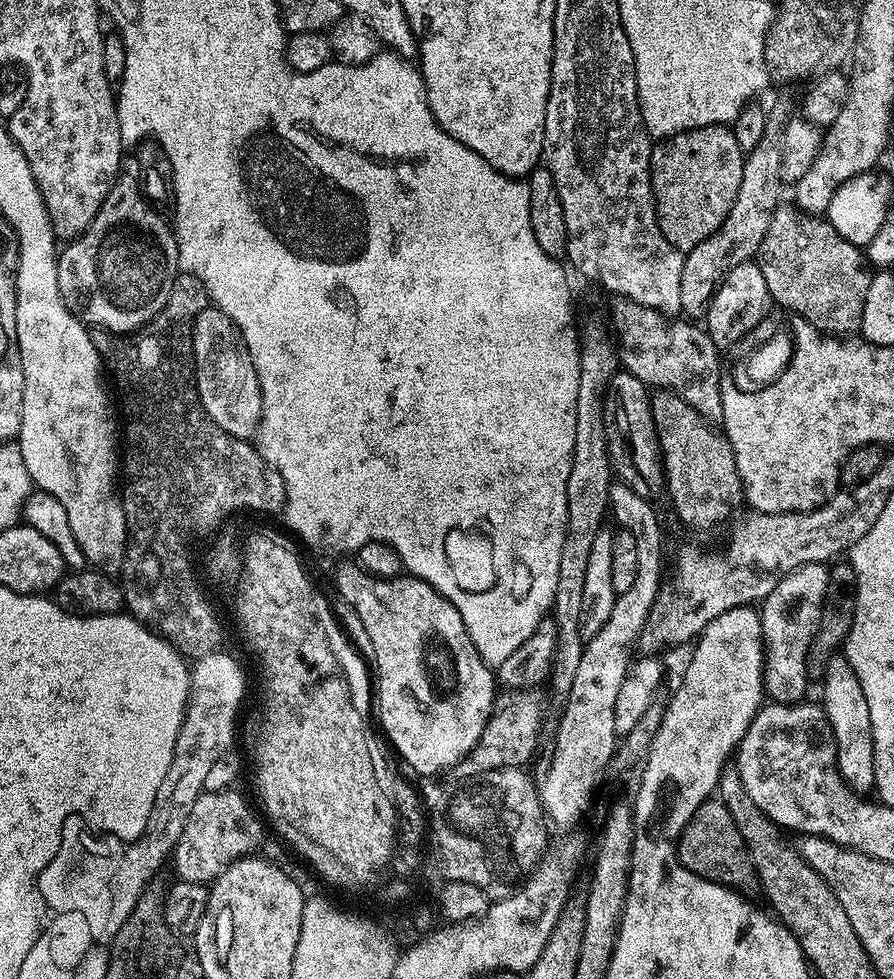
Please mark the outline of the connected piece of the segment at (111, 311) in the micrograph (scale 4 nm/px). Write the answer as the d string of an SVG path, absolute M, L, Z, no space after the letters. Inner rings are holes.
M127 174L121 175L106 194L106 198L102 202L102 206L98 210L94 222L90 222L90 226L81 236L77 236L75 240L63 245L62 251L59 253L56 261L58 290L60 291L60 297L65 306L85 325L95 326L97 329L107 330L117 334L132 334L137 330L143 329L144 325L151 324L152 319L168 305L168 296L172 293L172 283L175 282L178 275L178 250L176 249L176 237L173 229L170 227L169 221L167 224L154 209L156 208L145 199L137 181L133 179L131 175L130 177L128 177Z

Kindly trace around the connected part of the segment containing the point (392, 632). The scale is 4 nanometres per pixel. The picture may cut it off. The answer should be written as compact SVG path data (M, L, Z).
M356 562L344 564L337 570L336 588L341 598L356 611L372 643L372 656L376 659L376 672L380 675L374 680L378 689L380 724L389 742L412 772L424 768L421 777L432 778L443 768L453 769L478 742L498 695L493 669L484 663L474 642L470 642L462 614L458 614L458 610L441 592L434 590L434 586L417 576L399 574L385 578Z

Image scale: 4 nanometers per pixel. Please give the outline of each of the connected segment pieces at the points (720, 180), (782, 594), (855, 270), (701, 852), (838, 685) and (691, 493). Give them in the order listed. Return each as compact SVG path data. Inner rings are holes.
M707 124L701 128L691 128L685 132L677 132L663 141L664 144L652 153L652 190L656 201L658 226L667 242L686 254L698 246L714 230L726 222L726 214L730 214L730 206L734 206L734 198L738 198L738 186L742 186L742 170L746 152L739 148L731 127L723 124Z
M824 564L795 568L762 601L759 613L764 641L763 682L765 695L773 703L799 703L810 687L806 654L822 618L824 599L828 593L828 574L829 569Z
M796 206L777 208L766 230L766 238L760 240L758 263L762 278L766 278L766 290L770 290L773 305L781 304L797 312L795 315L799 319L814 325L825 334L852 334L859 329L863 303L866 302L874 272L866 263L865 253L857 245L846 242L846 238L842 238L842 234L838 234L838 230L834 230L826 218L809 214Z
M719 798L706 799L698 810L694 810L692 820L684 827L678 841L678 859L686 870L725 888L745 890L757 887L756 867L748 856L748 848L742 834L738 834L738 826L734 826L734 818L730 818L730 810Z
M842 654L832 656L824 671L820 698L824 715L831 726L835 738L836 768L849 787L858 792L866 792L875 785L873 758L873 727L870 726L869 706L858 682L857 674Z
M657 387L650 396L656 437L664 465L666 493L684 524L703 530L732 515L742 500L740 471L728 437L707 424L677 392ZM738 503L738 504L736 504ZM736 504L736 505L735 505Z

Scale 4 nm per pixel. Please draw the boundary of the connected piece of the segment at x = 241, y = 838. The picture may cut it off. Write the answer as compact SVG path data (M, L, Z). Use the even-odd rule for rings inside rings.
M236 790L202 791L194 802L190 816L186 818L185 830L175 847L177 877L195 884L211 882L221 876L234 861L253 855L259 844L260 824Z

